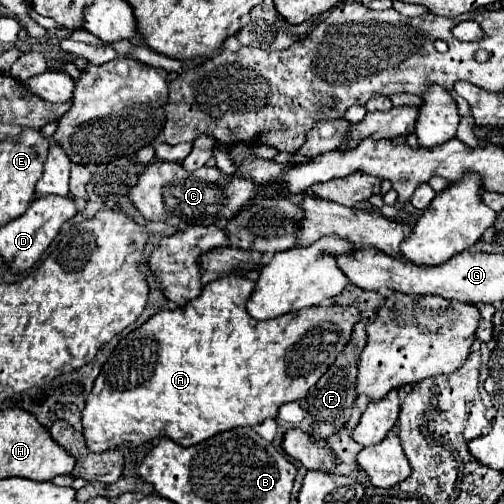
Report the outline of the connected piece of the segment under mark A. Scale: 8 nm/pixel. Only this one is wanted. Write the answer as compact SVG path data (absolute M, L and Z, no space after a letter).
M232 273L232 275L218 277L216 281L206 283L202 287L202 293L196 299L188 301L184 307L164 309L164 311L152 315L142 327L130 331L124 339L120 339L120 343L116 345L116 349L112 351L108 361L102 365L102 371L94 383L92 393L86 399L86 407L82 411L82 427L84 427L84 437L86 437L88 449L100 453L100 451L112 449L122 443L140 445L140 443L146 443L156 437L170 437L172 441L180 443L182 447L190 447L190 445L196 445L220 431L228 431L234 427L254 427L268 417L276 417L280 405L304 399L308 395L308 389L324 375L324 371L328 371L328 367L336 361L340 351L344 351L344 347L348 345L348 339L352 337L352 329L360 321L360 311L356 311L356 307L348 307L348 305L328 305L328 307L302 309L298 313L286 313L282 317L268 319L268 321L256 321L246 311L246 301L250 299L254 287L256 287L256 281L252 281L246 275Z

